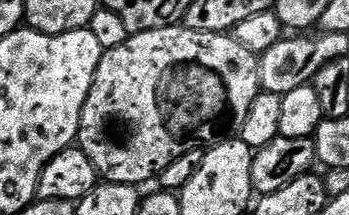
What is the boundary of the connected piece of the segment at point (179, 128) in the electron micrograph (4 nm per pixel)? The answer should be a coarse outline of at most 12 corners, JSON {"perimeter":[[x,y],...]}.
{"perimeter":[[183,24],[106,50],[78,146],[140,186],[246,124],[259,57]]}

